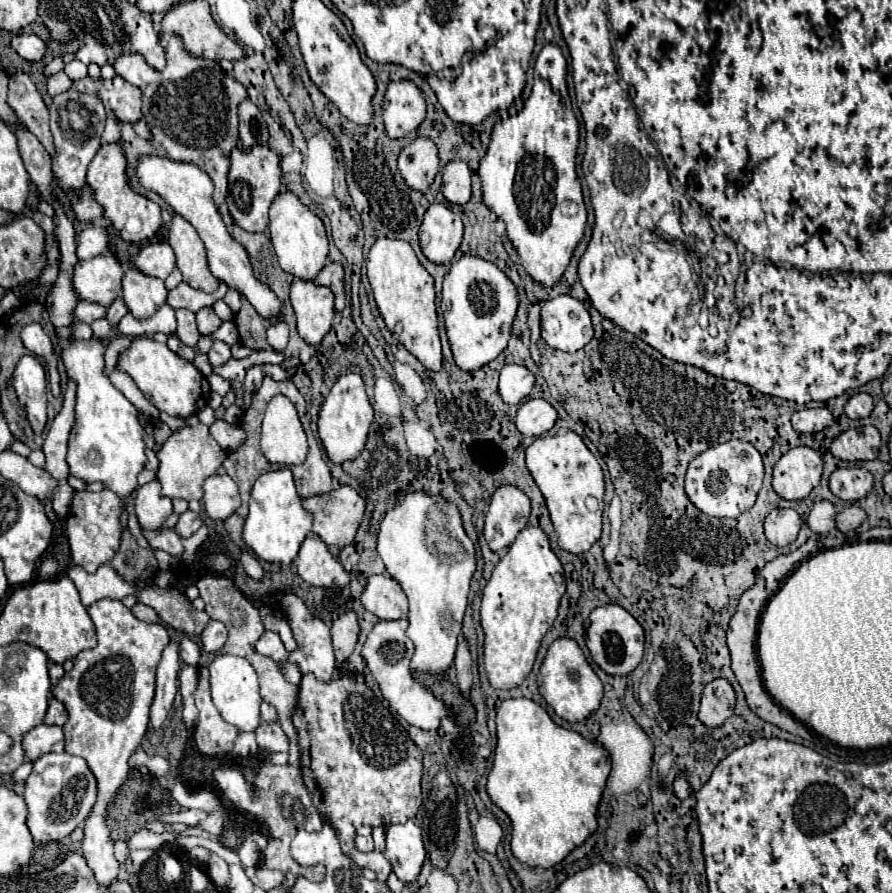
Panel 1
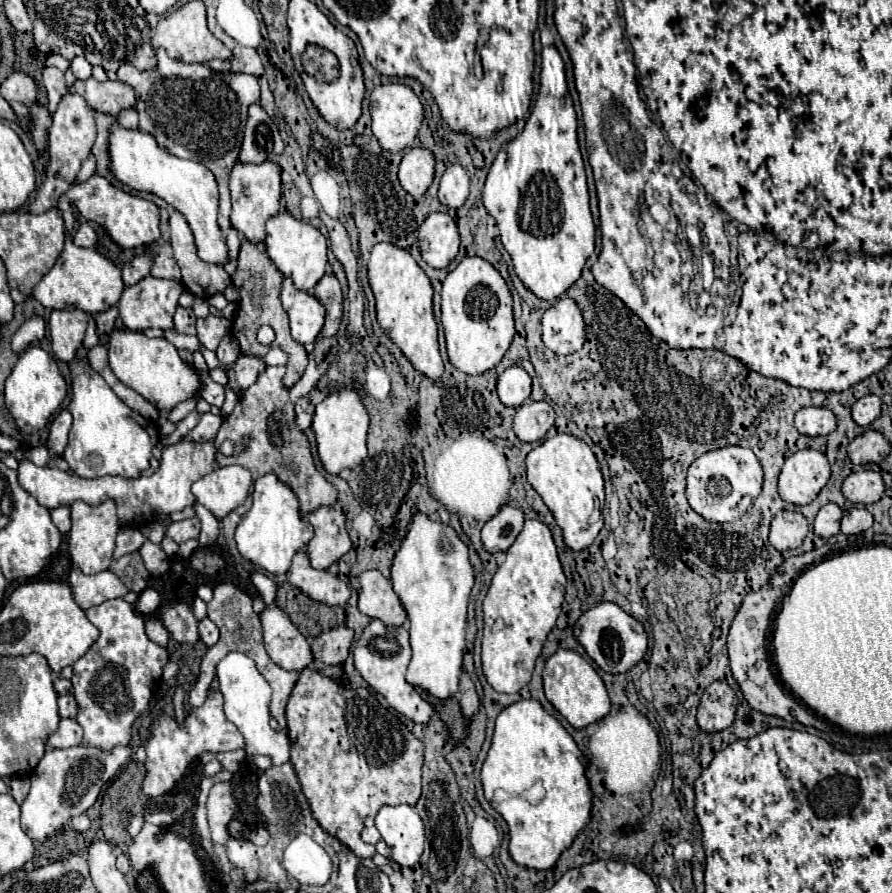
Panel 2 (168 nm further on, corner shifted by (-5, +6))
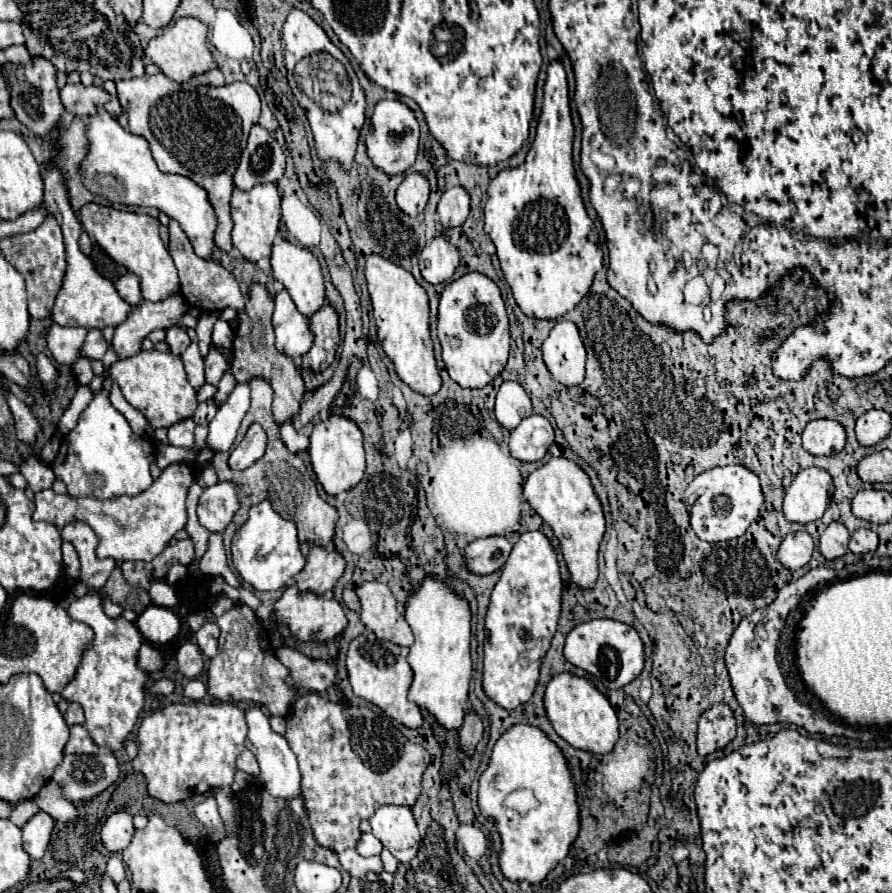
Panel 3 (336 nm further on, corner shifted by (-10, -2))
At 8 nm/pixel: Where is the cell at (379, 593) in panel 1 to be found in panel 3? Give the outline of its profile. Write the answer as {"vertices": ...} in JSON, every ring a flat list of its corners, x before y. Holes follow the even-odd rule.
{"vertices":[[363,583,355,589,355,593,361,601,361,621,369,631,377,635,377,639,411,647,411,629,407,627,403,615,399,615,395,597,385,583]]}

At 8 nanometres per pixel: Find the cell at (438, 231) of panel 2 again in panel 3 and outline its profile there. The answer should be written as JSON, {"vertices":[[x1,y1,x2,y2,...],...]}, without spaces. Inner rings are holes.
{"vertices":[[435,237,419,255,419,269,427,283,445,283,459,267,459,251,445,237]]}

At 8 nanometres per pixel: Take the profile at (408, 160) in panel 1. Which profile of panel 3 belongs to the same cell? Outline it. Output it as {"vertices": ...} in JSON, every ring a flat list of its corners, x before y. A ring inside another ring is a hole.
{"vertices":[[407,173,403,183,397,187,397,195,395,195,397,207,405,215,415,217,425,209,427,199,429,199,427,179,421,173]]}

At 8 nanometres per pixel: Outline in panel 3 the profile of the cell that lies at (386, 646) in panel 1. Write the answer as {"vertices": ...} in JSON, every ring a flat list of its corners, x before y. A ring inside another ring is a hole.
{"vertices":[[365,631,363,635,355,637,349,643,347,649,347,673,349,673,349,683,351,689,357,697,377,705,385,715,395,719,397,723,417,729,423,725,421,711,415,703,407,699,409,685,413,681,413,671,407,663,407,647,399,647,387,641,379,641,371,631]]}

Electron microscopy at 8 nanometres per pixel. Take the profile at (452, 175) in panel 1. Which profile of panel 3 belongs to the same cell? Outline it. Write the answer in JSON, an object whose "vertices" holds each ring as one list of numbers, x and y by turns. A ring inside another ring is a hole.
{"vertices":[[451,187,443,193,437,205,439,223,443,227,459,227,469,215,469,195,463,187]]}

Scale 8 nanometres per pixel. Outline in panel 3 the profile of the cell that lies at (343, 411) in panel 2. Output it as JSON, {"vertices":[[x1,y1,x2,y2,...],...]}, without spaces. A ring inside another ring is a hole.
{"vertices":[[331,415,323,423,317,423,311,433,311,445,309,445,309,459,315,471,317,481,325,489,327,495,335,497,341,491,353,489,365,473,365,451,363,451,363,435,359,427,347,419]]}

